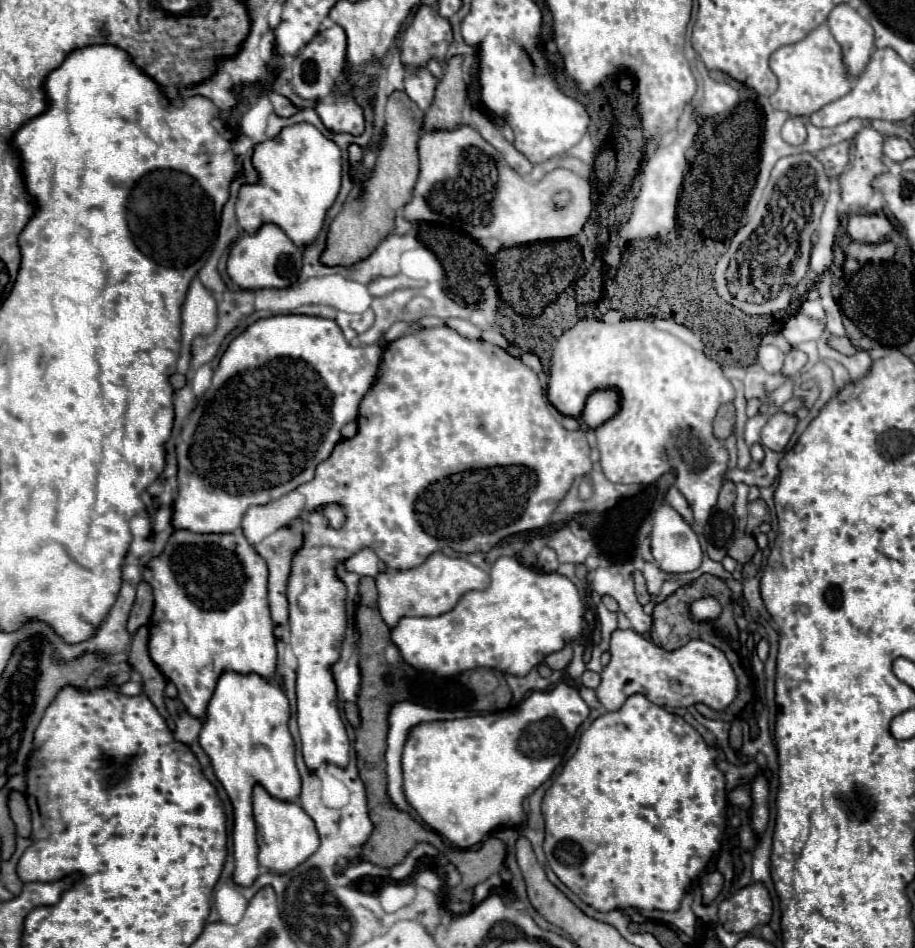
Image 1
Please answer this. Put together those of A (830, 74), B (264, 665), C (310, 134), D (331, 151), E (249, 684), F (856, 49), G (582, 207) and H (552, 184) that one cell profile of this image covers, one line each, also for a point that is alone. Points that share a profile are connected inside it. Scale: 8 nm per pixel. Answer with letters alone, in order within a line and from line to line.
A
B
C D
E
F
G H

